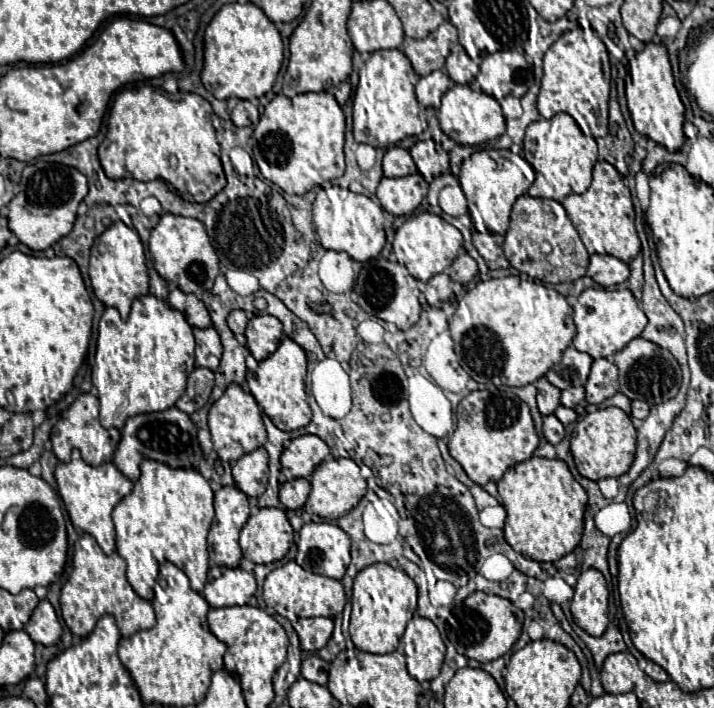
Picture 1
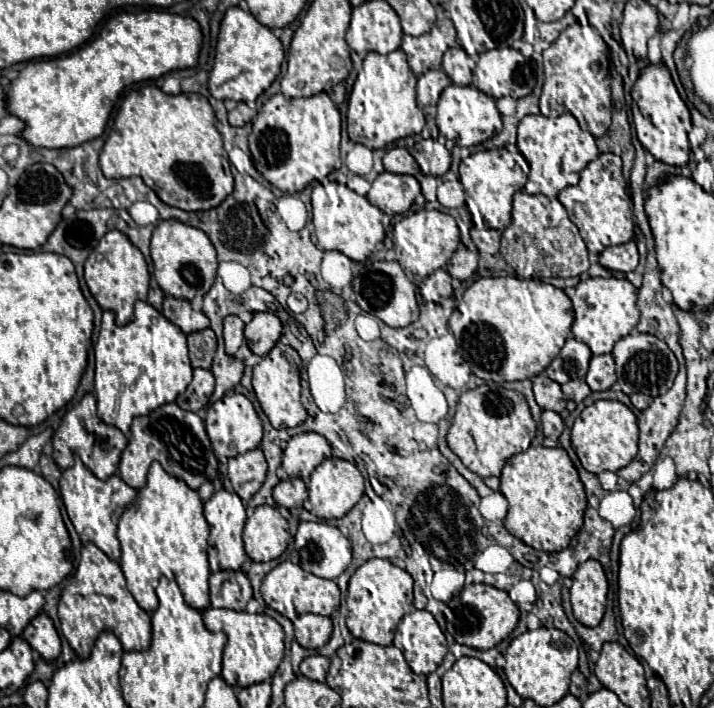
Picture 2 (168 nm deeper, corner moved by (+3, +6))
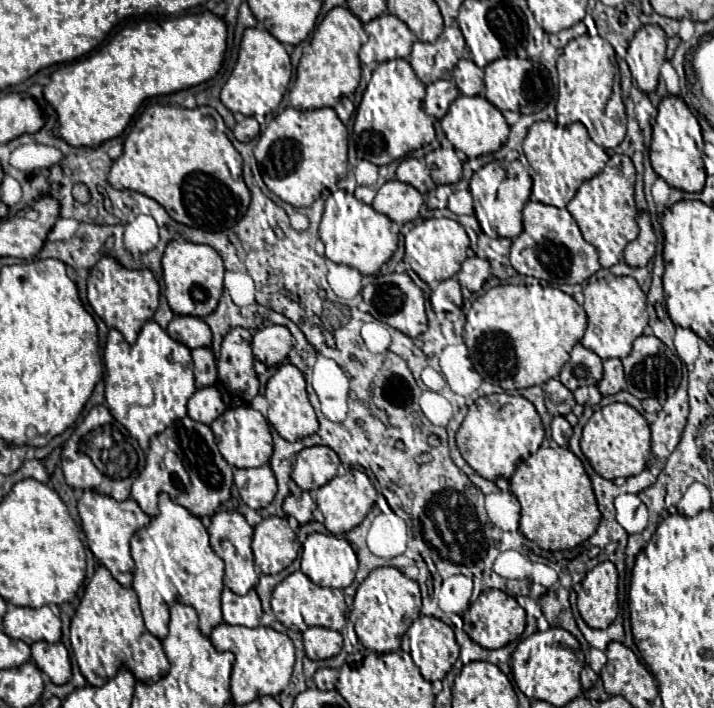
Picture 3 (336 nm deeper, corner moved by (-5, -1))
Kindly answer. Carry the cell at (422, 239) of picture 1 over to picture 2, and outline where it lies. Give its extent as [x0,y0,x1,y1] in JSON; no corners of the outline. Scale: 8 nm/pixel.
[394,209,460,279]

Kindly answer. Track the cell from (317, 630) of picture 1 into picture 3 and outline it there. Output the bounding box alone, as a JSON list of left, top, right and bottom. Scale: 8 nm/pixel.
[302,626,342,660]

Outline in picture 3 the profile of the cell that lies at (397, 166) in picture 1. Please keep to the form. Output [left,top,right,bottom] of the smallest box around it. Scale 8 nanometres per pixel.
[396,158,436,194]

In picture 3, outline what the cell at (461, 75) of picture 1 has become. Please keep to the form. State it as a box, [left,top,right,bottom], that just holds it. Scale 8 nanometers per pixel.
[454,58,484,96]

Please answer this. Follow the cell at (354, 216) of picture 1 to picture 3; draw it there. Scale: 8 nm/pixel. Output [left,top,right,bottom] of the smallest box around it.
[320,190,396,274]

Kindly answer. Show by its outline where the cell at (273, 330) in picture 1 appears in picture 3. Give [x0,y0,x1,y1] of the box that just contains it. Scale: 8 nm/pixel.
[252,324,292,366]

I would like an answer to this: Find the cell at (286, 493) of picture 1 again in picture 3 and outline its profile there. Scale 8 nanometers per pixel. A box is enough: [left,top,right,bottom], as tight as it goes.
[284,492,316,524]

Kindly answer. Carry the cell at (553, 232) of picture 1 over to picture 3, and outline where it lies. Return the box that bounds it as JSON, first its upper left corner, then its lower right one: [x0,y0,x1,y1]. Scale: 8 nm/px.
[510,200,600,286]

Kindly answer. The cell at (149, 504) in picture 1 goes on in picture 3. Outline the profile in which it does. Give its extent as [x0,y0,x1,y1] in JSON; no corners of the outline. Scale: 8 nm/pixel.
[132,496,224,638]

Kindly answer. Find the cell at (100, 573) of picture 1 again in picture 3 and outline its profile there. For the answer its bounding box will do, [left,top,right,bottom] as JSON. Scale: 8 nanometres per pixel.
[70,566,170,686]

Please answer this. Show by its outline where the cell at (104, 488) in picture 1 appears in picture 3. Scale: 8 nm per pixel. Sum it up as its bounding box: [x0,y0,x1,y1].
[76,490,150,586]

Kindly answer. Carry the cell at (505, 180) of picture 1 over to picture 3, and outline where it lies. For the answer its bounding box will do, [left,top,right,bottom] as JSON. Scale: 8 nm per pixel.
[470,159,532,238]

